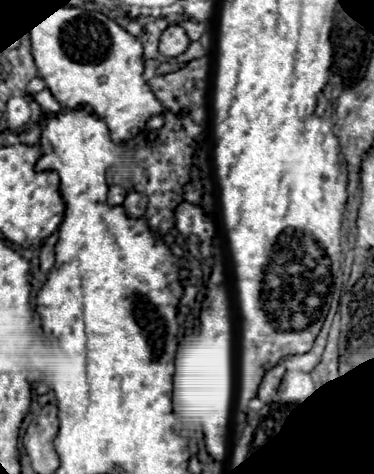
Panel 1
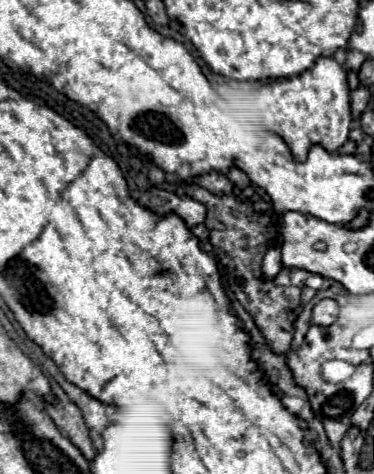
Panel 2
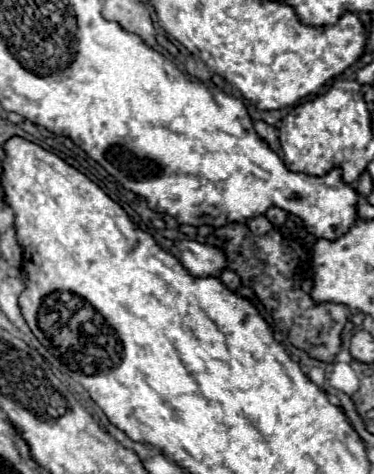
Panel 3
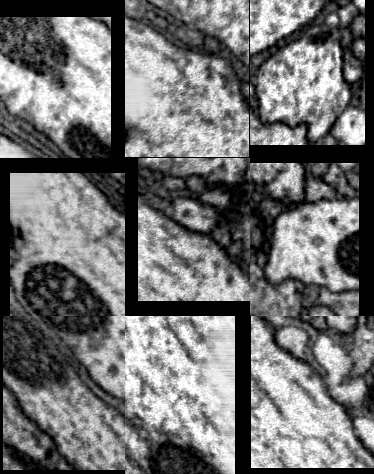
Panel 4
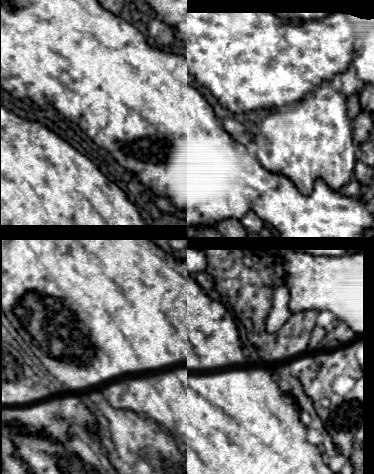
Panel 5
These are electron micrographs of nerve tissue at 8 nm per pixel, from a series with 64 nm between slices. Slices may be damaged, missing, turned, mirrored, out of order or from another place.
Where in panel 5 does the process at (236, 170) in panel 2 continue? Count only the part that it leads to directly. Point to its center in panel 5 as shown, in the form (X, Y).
(252, 222)

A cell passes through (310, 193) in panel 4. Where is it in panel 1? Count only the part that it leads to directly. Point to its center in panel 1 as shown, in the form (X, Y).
(47, 101)

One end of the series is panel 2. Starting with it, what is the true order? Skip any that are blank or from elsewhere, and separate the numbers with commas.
2, 5, 1, 3, 4

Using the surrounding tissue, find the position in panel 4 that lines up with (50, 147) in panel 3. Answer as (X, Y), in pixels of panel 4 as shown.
(14, 129)

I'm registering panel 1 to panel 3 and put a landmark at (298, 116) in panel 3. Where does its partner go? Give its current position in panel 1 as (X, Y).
(17, 233)

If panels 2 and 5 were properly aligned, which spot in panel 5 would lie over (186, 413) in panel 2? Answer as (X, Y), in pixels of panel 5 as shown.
(199, 434)

